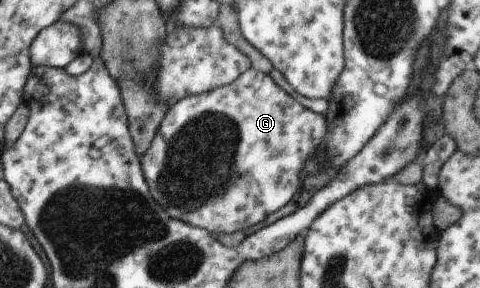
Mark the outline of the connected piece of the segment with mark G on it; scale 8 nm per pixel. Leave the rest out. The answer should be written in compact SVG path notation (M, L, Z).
M250 68L229 85L224 85L205 93L184 97L176 104L170 105L159 124L156 136L152 139L147 151L139 159L141 160L140 164L150 196L173 219L204 228L210 234L232 234L249 226L257 225L268 215L276 212L279 208L288 204L289 200L292 200L295 192L302 188L302 179L299 178L299 172L303 171L303 168L307 166L307 160L312 155L315 155L317 148L323 143L323 138L327 133L326 125L327 122L322 115L316 114L313 110L300 104L292 95L280 88L270 74Z

